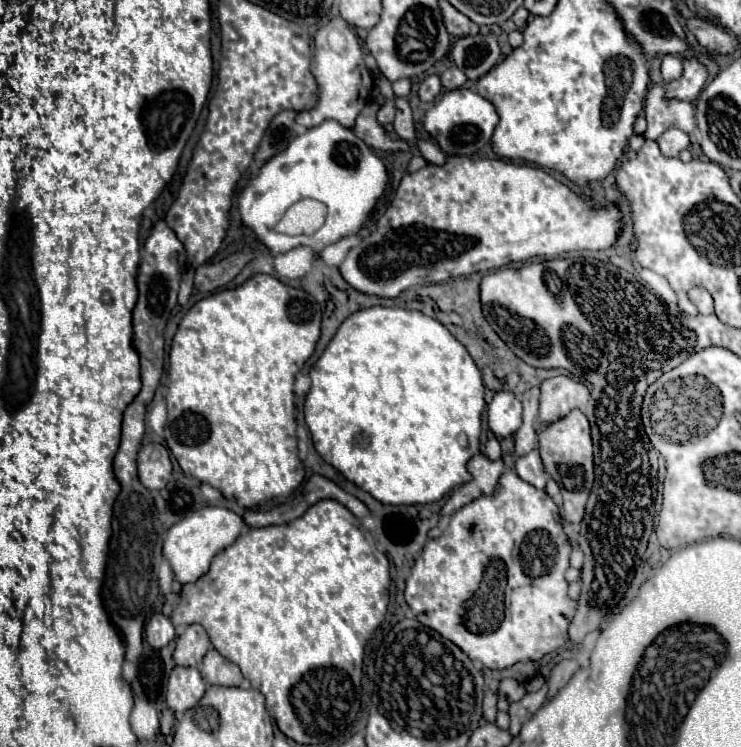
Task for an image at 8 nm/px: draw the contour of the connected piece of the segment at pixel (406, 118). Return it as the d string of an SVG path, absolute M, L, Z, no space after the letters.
M396 96L396 118L394 118L394 130L402 140L414 140L414 126L412 126L412 110L406 98Z

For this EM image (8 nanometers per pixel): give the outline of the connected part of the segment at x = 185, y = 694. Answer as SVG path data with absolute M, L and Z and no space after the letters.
M176 666L168 678L168 690L166 690L166 702L170 710L176 714L182 714L196 706L196 702L204 696L206 682L198 668L190 666Z

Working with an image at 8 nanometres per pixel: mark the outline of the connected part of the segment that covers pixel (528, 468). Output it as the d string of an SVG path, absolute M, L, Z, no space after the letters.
M534 448L532 452L528 452L528 454L524 454L524 456L520 456L516 460L516 472L524 482L528 482L528 484L532 484L532 486L536 486L540 490L546 488L548 474L544 470L544 464L542 464L538 448Z

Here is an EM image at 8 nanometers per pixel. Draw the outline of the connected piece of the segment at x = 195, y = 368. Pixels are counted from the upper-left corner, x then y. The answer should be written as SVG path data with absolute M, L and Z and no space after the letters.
M256 274L244 286L234 290L224 290L214 296L208 296L196 302L188 314L182 318L178 332L174 334L172 348L170 348L170 370L168 370L168 422L166 422L166 444L174 458L178 460L180 468L198 478L200 482L208 482L210 486L218 488L226 498L234 496L236 504L242 508L252 509L270 500L270 498L288 497L305 480L305 471L298 458L298 438L296 438L296 420L294 420L294 376L312 356L316 342L320 338L320 318L322 310L320 304L306 292L290 288L282 284L278 278L268 274Z

